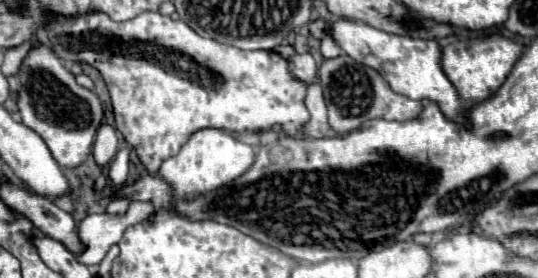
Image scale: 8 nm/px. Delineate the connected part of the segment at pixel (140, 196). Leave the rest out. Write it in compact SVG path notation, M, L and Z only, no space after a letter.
M140 176L132 186L122 186L114 194L116 198L128 198L128 200L142 200L152 202L156 208L168 208L172 202L170 188L164 180L158 176Z

